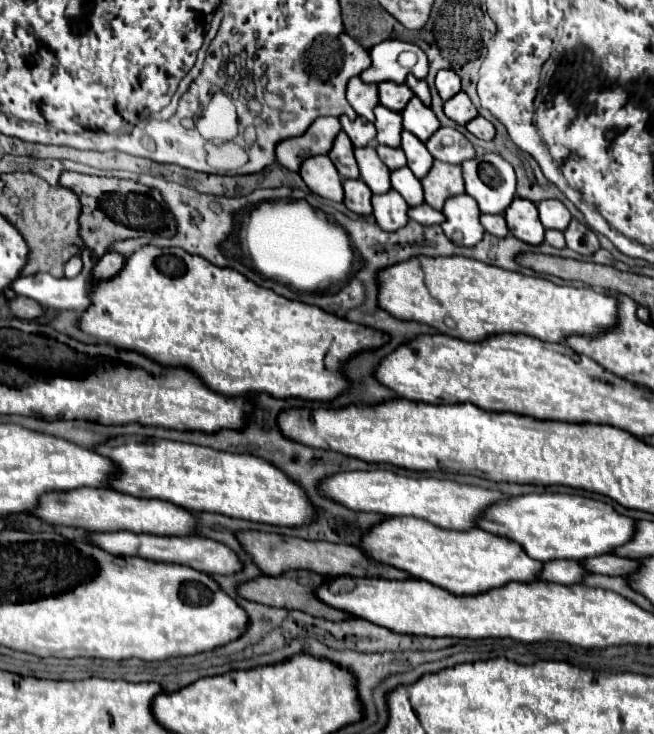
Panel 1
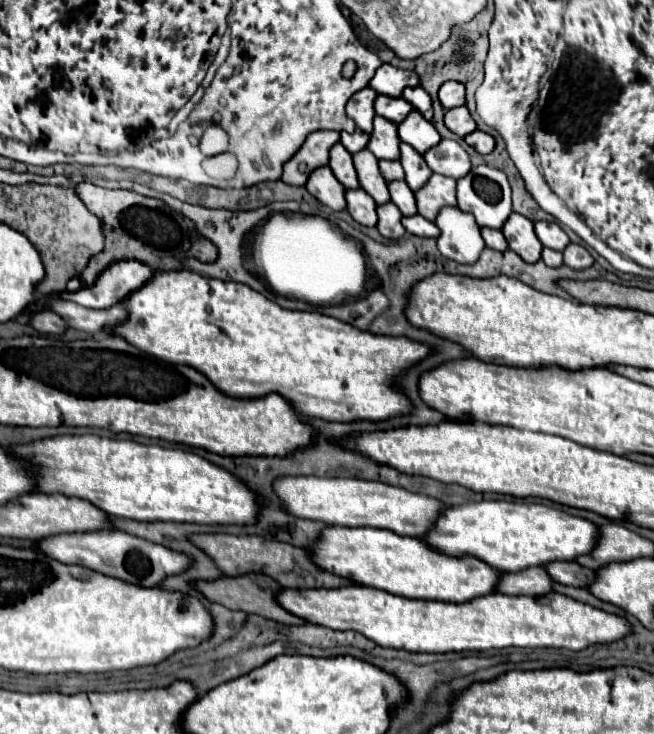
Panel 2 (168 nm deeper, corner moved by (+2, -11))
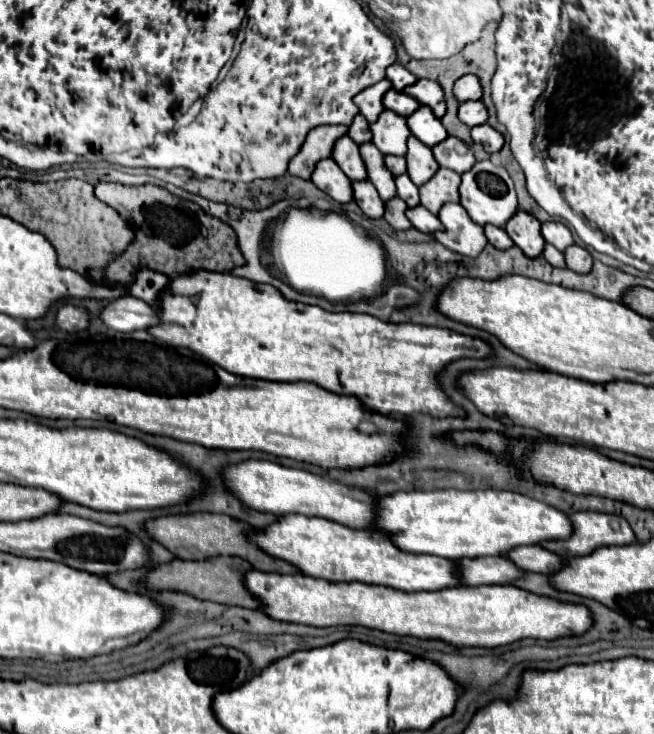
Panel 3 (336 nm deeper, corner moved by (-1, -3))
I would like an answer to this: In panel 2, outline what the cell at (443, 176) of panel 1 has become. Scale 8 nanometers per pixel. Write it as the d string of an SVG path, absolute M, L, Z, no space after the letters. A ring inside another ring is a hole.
M433 173L431 179L415 193L415 199L417 199L417 211L425 219L435 221L441 207L457 205L455 181L451 177L443 177L443 175Z

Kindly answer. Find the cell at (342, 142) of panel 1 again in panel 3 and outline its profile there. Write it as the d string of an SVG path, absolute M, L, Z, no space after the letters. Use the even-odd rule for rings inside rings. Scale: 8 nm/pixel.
M344 135L336 141L334 151L332 151L332 159L338 163L338 167L346 173L346 177L350 181L366 179L366 169L360 159L359 146L348 135Z

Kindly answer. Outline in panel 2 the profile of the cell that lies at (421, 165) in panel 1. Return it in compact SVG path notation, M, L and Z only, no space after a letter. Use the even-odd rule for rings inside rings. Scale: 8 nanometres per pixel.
M401 143L401 165L405 169L405 181L413 191L417 191L433 175L423 155L413 151L413 147L409 147L407 143Z

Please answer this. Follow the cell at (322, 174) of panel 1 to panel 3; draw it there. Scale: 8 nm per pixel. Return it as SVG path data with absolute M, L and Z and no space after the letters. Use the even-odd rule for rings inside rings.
M330 157L322 159L316 165L316 169L312 173L312 183L318 189L322 189L324 193L328 193L338 203L350 203L352 201L352 183Z

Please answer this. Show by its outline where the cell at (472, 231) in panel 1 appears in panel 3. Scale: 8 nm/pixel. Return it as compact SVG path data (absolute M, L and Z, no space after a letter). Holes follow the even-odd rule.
M446 203L438 213L444 229L436 231L434 237L448 249L466 255L478 257L486 247L488 239L484 227L474 223L460 203Z

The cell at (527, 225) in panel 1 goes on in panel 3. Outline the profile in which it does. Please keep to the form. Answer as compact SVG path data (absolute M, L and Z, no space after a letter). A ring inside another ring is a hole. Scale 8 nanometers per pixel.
M516 211L506 223L506 233L528 257L538 257L544 249L544 239L540 233L540 221L526 211Z

